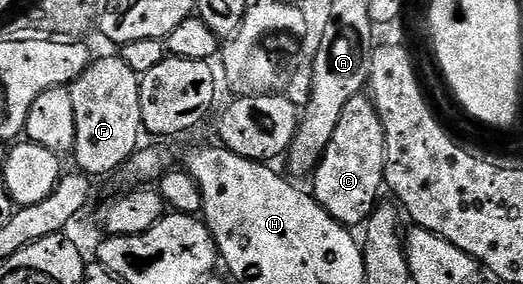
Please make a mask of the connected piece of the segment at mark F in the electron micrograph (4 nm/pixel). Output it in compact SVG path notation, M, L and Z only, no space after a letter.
M119 56L113 58L101 58L90 61L89 67L81 73L68 87L71 96L71 105L75 107L75 144L72 157L77 157L76 169L86 176L93 174L109 174L126 165L137 153L142 145L143 127L141 125L141 113L139 112L139 88L141 80L139 75Z

